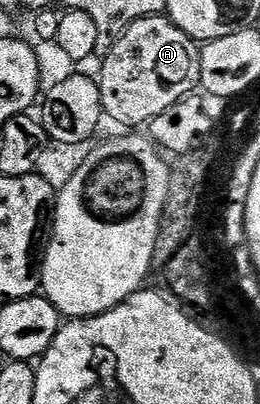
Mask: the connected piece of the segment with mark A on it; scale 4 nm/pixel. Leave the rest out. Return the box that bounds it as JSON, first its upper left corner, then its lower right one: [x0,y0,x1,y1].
[96,16,202,128]

